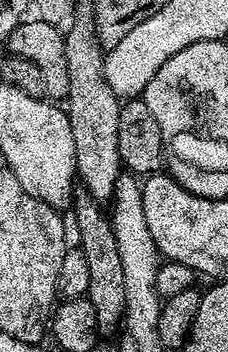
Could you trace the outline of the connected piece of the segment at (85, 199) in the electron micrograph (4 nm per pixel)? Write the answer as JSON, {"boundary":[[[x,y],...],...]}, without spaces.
{"boundary":[[[86,192],[76,193],[73,199],[74,210],[75,226],[79,229],[78,245],[89,267],[89,288],[85,296],[97,308],[100,335],[107,336],[111,333],[114,335],[124,321],[126,296],[124,269],[121,268],[120,253],[117,250],[111,220],[108,211],[100,203],[94,202]]]}

